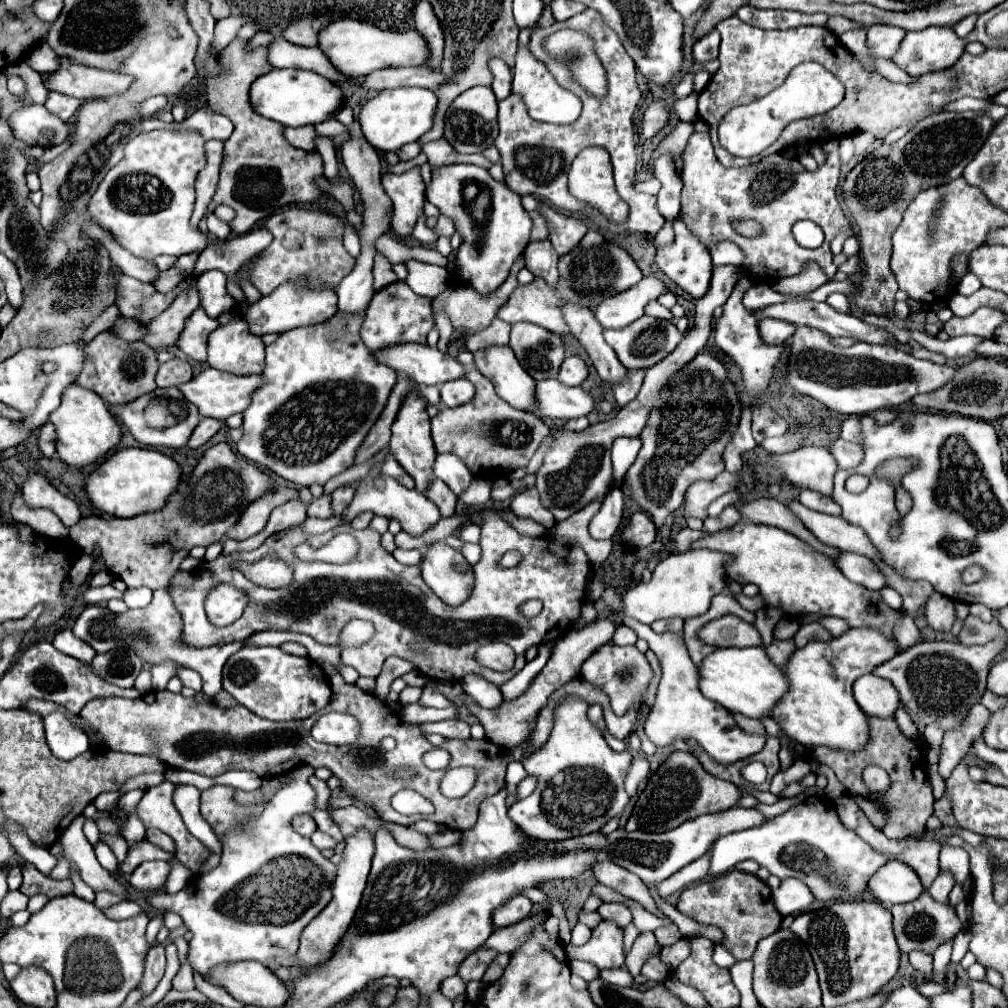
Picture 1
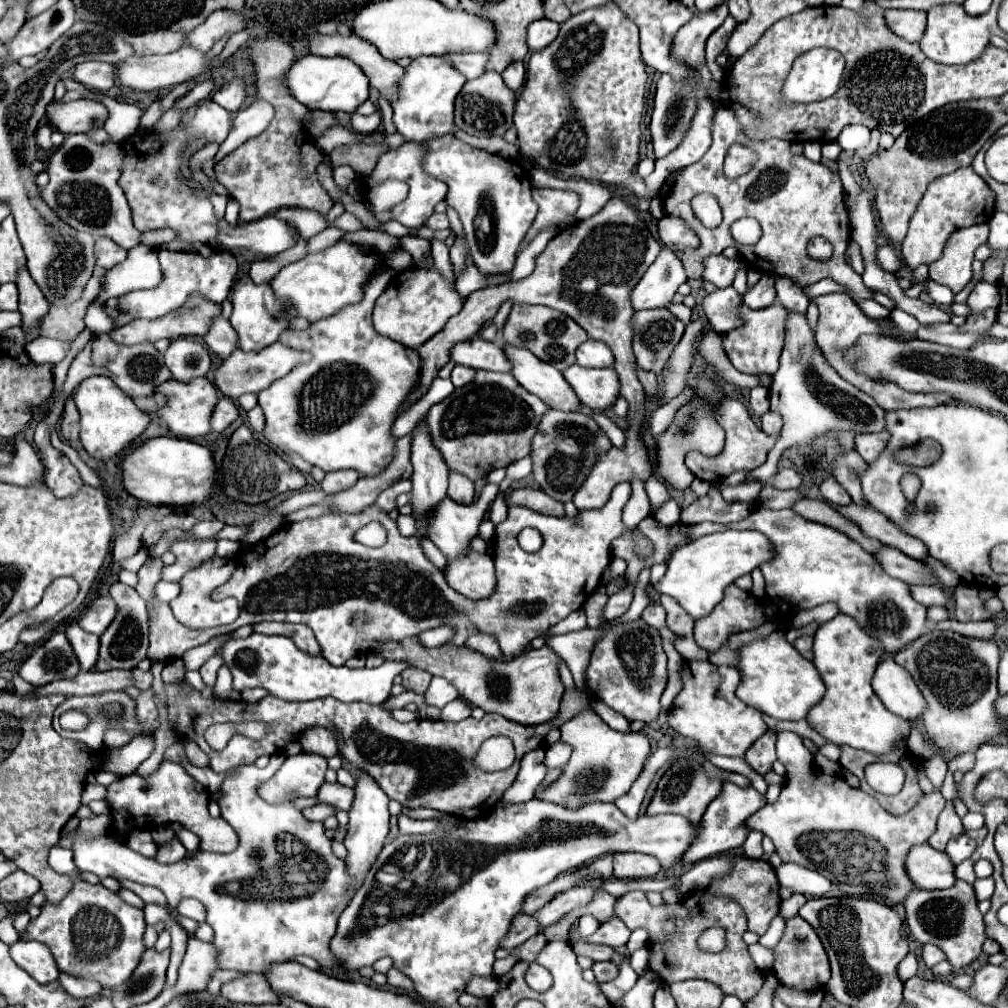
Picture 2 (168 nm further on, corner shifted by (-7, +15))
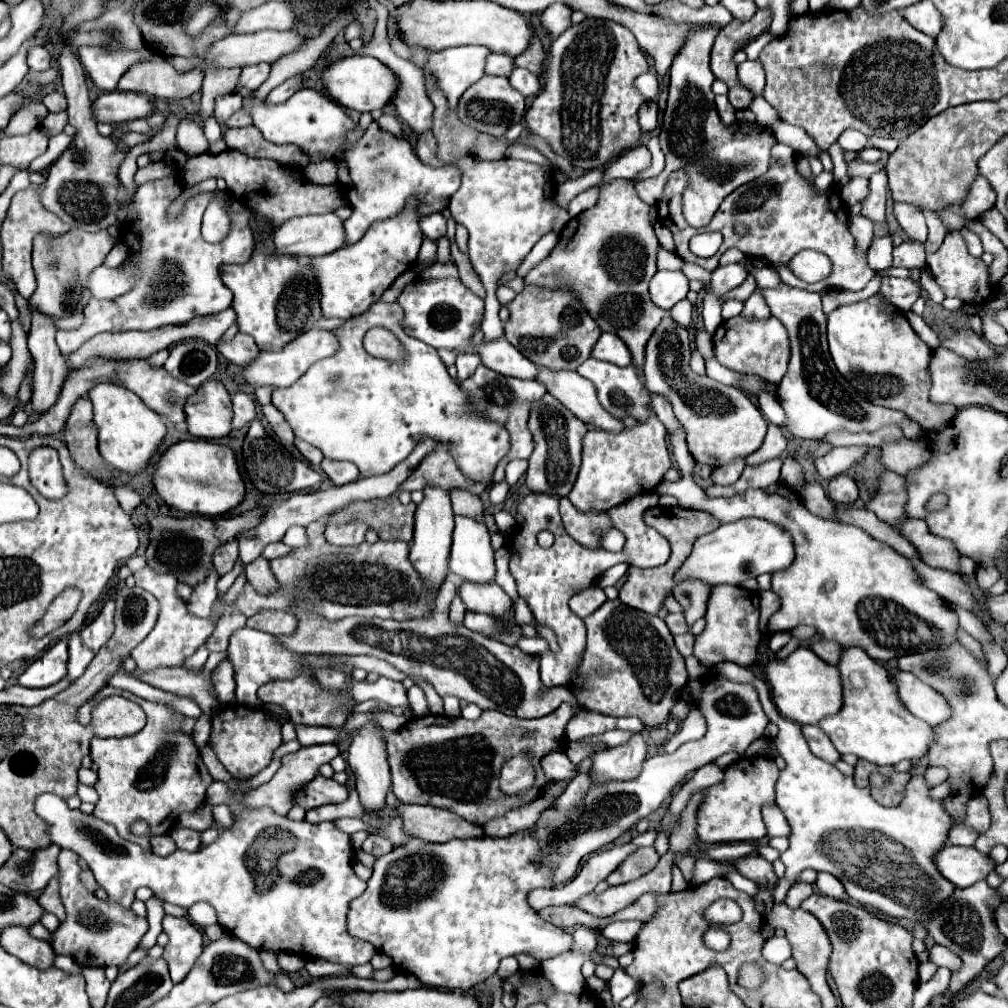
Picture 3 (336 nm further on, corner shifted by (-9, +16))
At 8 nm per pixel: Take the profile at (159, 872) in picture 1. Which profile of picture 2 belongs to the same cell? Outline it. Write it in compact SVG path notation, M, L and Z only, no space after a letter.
M175 837L171 843L159 847L159 851L157 851L157 855L155 855L155 861L161 861L163 865L167 865L167 863L181 861L185 855L187 855L185 847L183 847L183 845L179 843L179 839Z

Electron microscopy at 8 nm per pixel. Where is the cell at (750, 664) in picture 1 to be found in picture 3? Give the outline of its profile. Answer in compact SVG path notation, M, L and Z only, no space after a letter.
M797 648L787 660L771 660L765 670L767 684L773 694L773 702L781 716L797 724L819 724L825 716L837 714L843 704L843 688L839 668L825 664L813 650Z

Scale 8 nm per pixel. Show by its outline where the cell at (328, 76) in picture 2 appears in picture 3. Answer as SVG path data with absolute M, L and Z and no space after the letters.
M351 56L337 60L323 72L323 82L335 102L357 112L373 112L375 108L383 108L393 100L393 92L397 92L397 76L393 76L385 64L371 56Z

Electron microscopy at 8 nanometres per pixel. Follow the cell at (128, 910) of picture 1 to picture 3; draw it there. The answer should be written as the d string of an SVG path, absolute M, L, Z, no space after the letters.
M175 916L163 918L163 932L169 936L163 958L169 966L171 980L177 984L189 974L197 956L201 956L203 932L187 918L175 918Z

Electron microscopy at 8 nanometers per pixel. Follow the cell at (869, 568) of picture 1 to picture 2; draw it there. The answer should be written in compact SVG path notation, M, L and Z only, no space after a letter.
M881 547L873 553L873 557L891 577L905 581L907 585L937 585L937 579L921 561L903 555L895 547Z

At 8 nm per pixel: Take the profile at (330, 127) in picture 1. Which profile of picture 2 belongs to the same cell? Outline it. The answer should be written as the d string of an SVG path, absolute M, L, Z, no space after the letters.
M379 111L373 113L373 115L359 115L359 113L351 113L351 129L355 133L361 133L361 135L371 135L373 131L377 131L381 123L381 115Z

